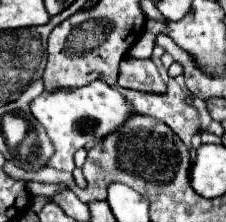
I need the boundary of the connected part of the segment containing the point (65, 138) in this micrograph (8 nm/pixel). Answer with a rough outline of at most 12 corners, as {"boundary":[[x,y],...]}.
{"boundary":[[102,80],[44,92],[30,104],[54,154],[72,172],[74,152],[104,138],[130,104]]}

